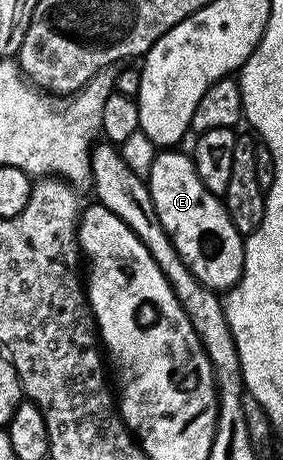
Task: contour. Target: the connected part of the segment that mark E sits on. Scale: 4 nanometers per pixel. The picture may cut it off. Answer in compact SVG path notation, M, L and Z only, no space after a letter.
M167 147L156 152L153 167L145 179L157 217L177 255L197 280L214 291L232 289L243 273L244 234L233 227L233 219L229 219L222 200L201 183L194 160L179 151L178 148Z

